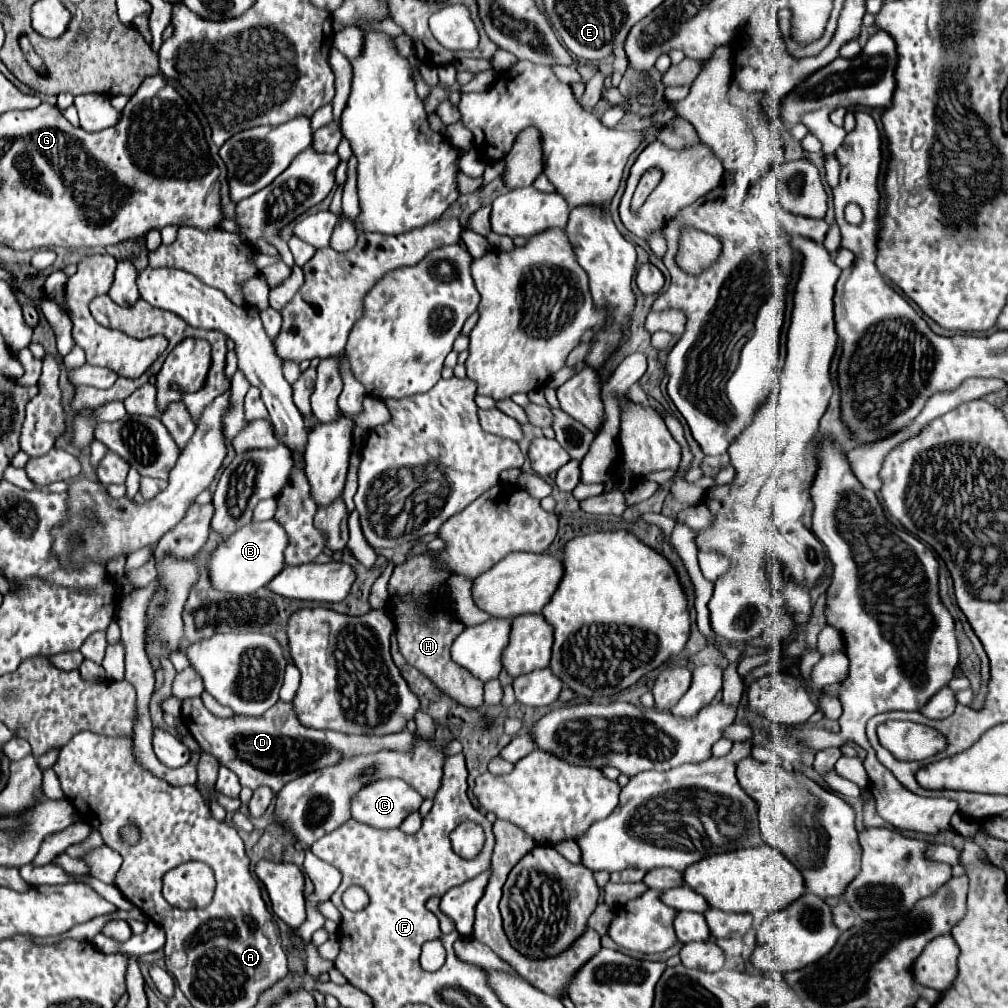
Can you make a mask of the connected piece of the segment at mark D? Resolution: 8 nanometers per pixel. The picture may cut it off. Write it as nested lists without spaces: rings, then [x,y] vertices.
[[[184,698],[182,700],[182,720],[190,734],[200,744],[200,750],[212,754],[222,766],[238,772],[262,772],[270,770],[270,788],[278,792],[282,786],[294,778],[308,774],[310,770],[320,770],[336,766],[346,758],[358,754],[374,754],[382,750],[410,752],[416,740],[414,732],[398,732],[390,736],[352,736],[332,730],[316,730],[300,724],[294,706],[290,702],[278,700],[264,716],[234,716],[234,718],[216,718],[210,714],[202,698]]]

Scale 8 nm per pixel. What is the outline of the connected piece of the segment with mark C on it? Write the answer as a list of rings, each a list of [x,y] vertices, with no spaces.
[[[382,778],[382,780],[362,786],[352,796],[350,812],[352,812],[352,818],[362,824],[388,830],[388,828],[398,828],[400,822],[406,818],[406,814],[412,810],[418,810],[420,804],[422,804],[422,796],[410,784],[406,784],[404,780],[398,780],[398,778]]]

